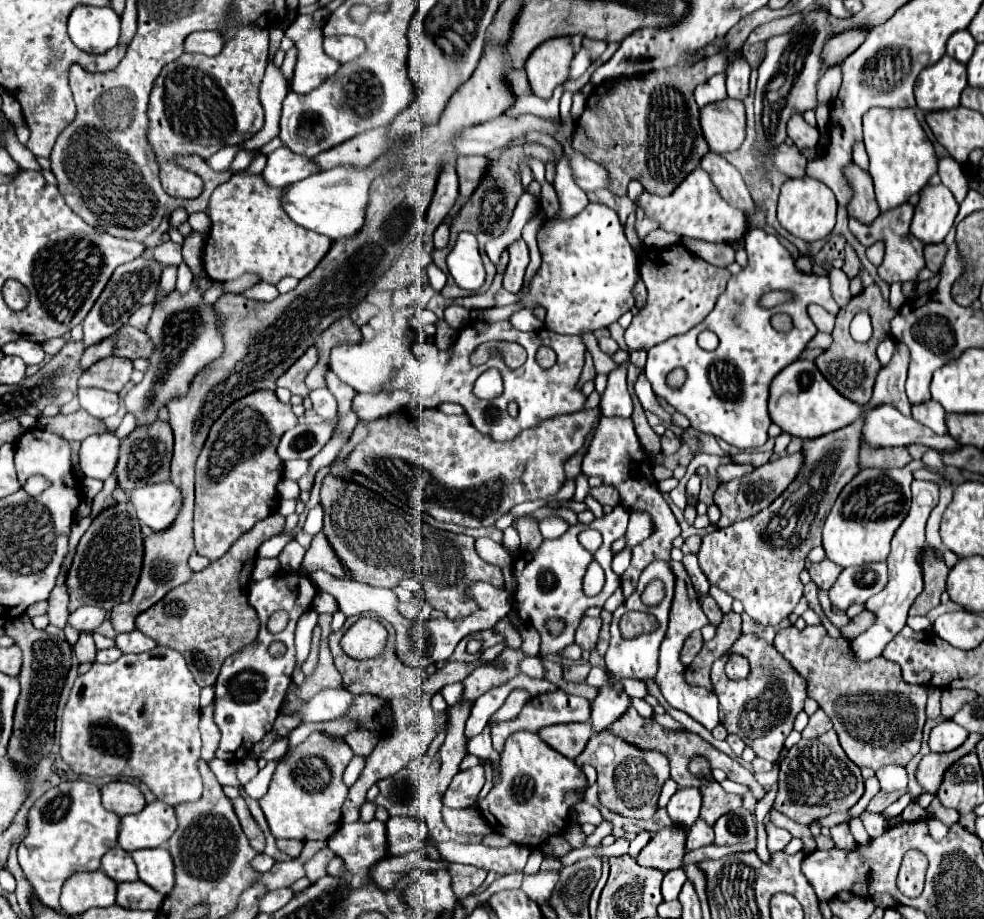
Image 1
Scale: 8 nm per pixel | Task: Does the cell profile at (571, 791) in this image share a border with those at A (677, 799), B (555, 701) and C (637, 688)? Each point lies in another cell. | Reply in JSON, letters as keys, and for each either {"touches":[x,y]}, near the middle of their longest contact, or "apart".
{"A":"apart","B":{"touches":[516,732]},"C":"apart"}

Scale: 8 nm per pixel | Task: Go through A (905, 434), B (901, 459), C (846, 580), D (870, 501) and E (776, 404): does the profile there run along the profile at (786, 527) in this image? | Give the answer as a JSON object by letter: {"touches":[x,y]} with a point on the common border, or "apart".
{"A":{"touches":[862,426]},"B":{"touches":[858,454]},"C":"apart","D":{"touches":[832,506]},"E":{"touches":[834,430]}}

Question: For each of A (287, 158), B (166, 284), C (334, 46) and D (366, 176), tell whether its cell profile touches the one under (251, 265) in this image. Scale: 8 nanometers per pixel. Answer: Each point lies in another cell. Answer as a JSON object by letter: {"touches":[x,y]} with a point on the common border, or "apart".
{"A":{"touches":[268,184]},"B":"apart","C":"apart","D":{"touches":[300,224]}}

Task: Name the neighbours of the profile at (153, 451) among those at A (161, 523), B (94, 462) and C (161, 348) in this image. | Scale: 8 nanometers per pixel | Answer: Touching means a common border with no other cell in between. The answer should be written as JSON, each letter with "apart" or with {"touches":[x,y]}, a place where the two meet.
{"A":{"touches":[147,484]},"B":{"touches":[118,455]},"C":{"touches":[148,423]}}

